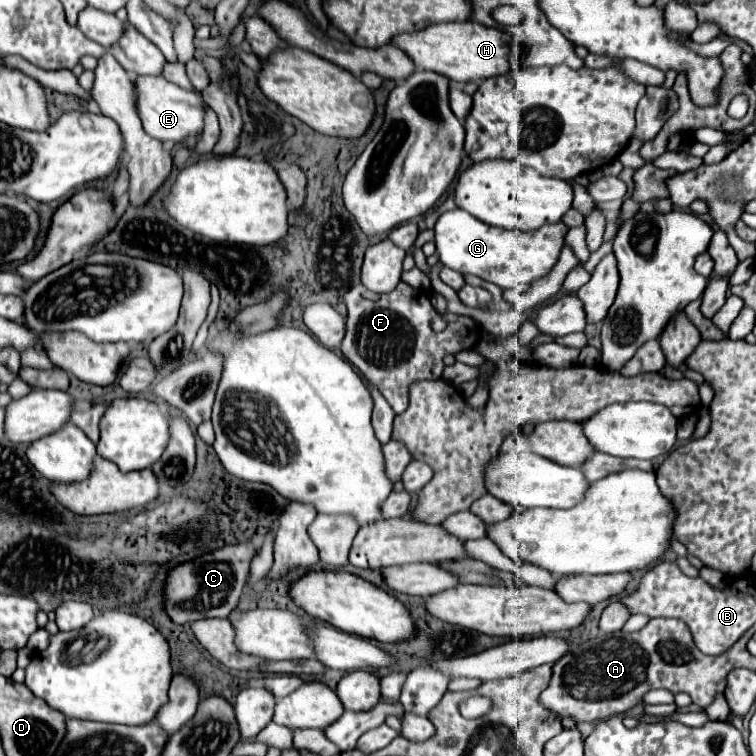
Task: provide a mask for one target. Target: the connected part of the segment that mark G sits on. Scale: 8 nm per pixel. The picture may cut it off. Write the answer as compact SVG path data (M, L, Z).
M455 208L439 216L435 224L435 244L437 256L445 266L461 274L479 276L487 282L497 284L501 290L507 290L515 288L517 284L529 284L547 274L551 266L557 262L559 250L563 246L561 236L565 236L565 232L567 226L563 222L553 226L547 224L537 232L497 228L477 220L461 208Z

